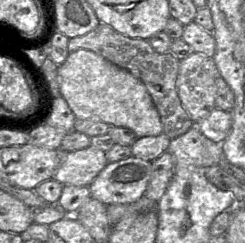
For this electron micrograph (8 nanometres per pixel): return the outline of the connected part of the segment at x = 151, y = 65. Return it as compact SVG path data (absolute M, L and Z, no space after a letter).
M99 23L95 29L83 36L70 38L68 41L69 53L78 49L91 50L140 79L146 86L160 115L163 133L170 139L184 134L194 125L178 96L176 80L180 61L171 52L158 53L148 40L130 38L105 23Z

